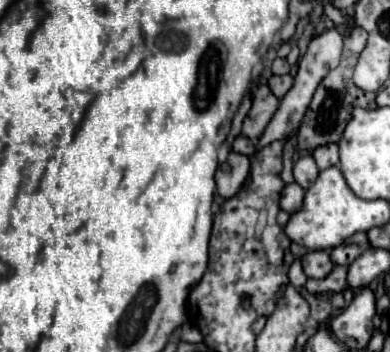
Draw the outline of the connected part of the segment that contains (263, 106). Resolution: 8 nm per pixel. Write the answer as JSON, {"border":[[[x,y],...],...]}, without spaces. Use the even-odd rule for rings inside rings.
{"border":[[[259,84],[257,92],[253,96],[251,110],[243,120],[243,132],[241,134],[255,142],[263,134],[263,130],[269,124],[269,120],[273,118],[273,114],[277,112],[277,106],[279,106],[279,100],[271,94],[269,86]]]}

